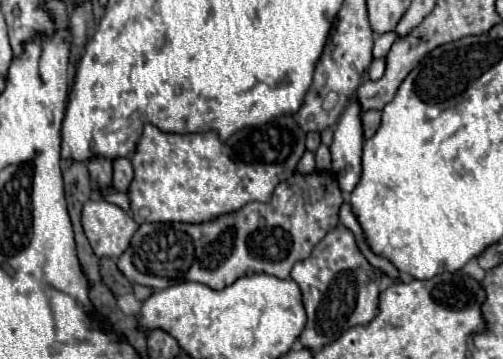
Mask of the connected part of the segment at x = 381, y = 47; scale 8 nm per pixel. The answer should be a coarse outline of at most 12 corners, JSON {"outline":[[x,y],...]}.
{"outline":[[395,31],[381,35],[375,41],[373,55],[385,57],[397,39]]}

